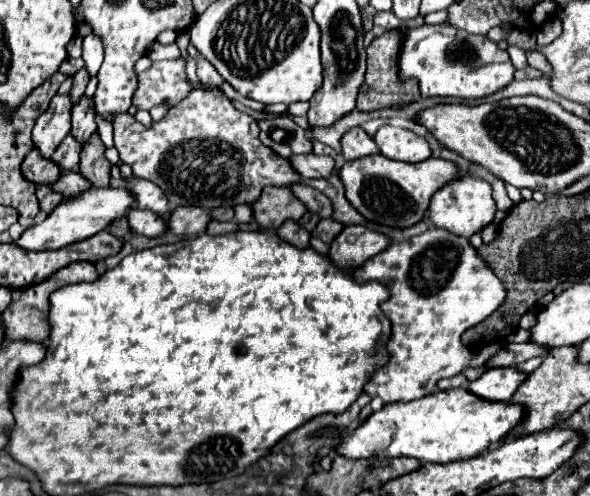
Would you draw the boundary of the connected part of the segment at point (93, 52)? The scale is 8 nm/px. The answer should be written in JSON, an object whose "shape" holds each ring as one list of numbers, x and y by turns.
{"shape":[[88,34,86,38,84,38,84,62,86,62,86,70,88,70,88,74,90,74,90,78,92,76,96,76,98,74,98,70,100,70,100,64,102,64,102,58,104,58,104,50,102,50,102,42,100,42,100,38,98,36,94,36,94,34]]}

